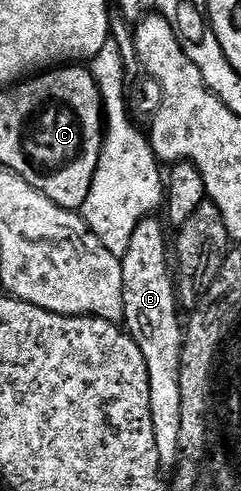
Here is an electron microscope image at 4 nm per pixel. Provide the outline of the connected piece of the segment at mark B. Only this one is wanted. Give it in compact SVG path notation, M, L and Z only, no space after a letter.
M148 217L140 221L137 225L137 229L134 230L133 233L133 241L130 242L129 249L125 254L121 256L121 262L123 265L123 319L125 320L125 327L129 334L135 338L136 345L141 349L141 353L143 354L143 360L145 361L145 365L149 369L149 397L151 398L151 412L153 413L153 433L157 437L157 453L159 454L159 465L160 468L167 469L175 469L181 458L181 381L179 380L179 367L181 366L181 357L182 357L182 347L184 340L184 332L185 327L181 322L179 324L179 311L181 312L181 303L177 298L177 283L171 280L171 271L173 275L173 267L167 264L167 243L169 247L169 235L167 239L167 235L163 232L164 224L160 222L158 223L155 220L155 217Z

